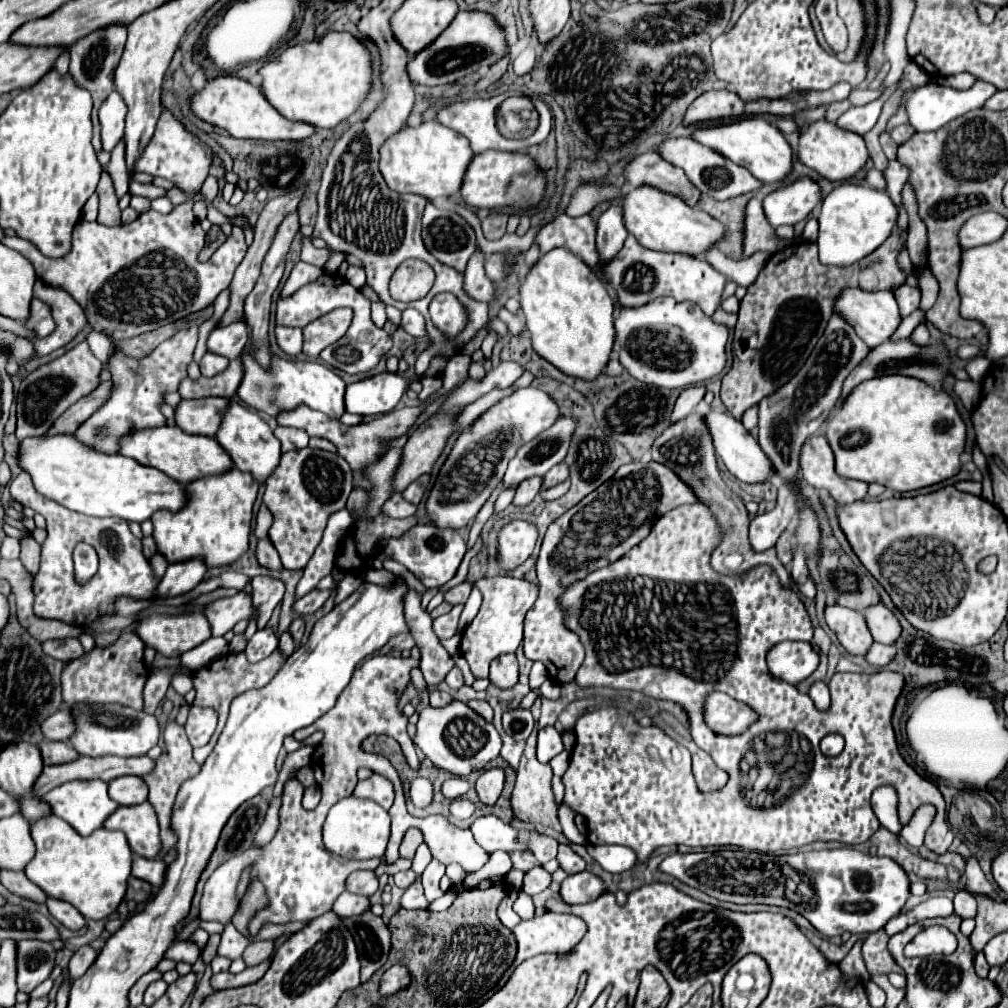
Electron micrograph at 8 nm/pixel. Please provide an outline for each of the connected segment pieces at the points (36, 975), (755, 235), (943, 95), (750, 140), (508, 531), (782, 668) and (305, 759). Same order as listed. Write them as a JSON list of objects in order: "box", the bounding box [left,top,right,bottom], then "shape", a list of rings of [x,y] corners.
[{"box":[17,940,55,994],"shape":[[[23,940],[17,944],[17,984],[21,992],[31,994],[49,978],[55,966],[55,948],[41,940]]]},{"box":[743,198,779,256],"shape":[[[751,198],[745,206],[745,220],[743,220],[743,256],[751,256],[759,250],[773,254],[777,250],[777,242],[779,238],[765,220],[761,200]]]},{"box":[907,82,995,132],"shape":[[[975,82],[971,88],[967,90],[955,90],[955,88],[947,88],[947,86],[941,86],[941,84],[927,84],[927,86],[921,86],[915,94],[909,96],[907,100],[907,114],[909,114],[909,122],[915,126],[917,132],[935,132],[939,128],[943,128],[945,124],[949,124],[951,120],[971,112],[971,110],[977,110],[977,108],[983,108],[985,100],[991,98],[995,94],[995,86],[991,86],[989,82]]]},{"box":[693,116,793,184],"shape":[[[749,116],[745,120],[739,120],[729,126],[719,126],[719,128],[707,128],[707,130],[697,130],[693,136],[697,142],[713,148],[715,152],[723,154],[725,158],[733,160],[739,166],[745,166],[755,178],[763,180],[765,184],[773,182],[783,182],[791,172],[793,172],[793,148],[783,136],[783,132],[759,118],[759,116]]]},{"box":[499,520,537,570],"shape":[[[515,520],[499,532],[499,560],[503,568],[511,570],[525,562],[535,546],[537,540],[537,530],[529,522]]]},{"box":[767,642,819,686],"shape":[[[779,642],[769,650],[767,666],[775,678],[797,686],[815,672],[819,654],[809,642]]]},{"box":[273,746,313,798],"shape":[[[304,746],[295,752],[287,754],[279,772],[277,783],[274,786],[273,798],[281,796],[283,785],[295,769],[311,765],[311,756],[313,752],[313,747]]]}]

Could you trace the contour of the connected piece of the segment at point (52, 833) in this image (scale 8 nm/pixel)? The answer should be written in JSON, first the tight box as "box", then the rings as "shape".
{"box":[25,816,133,920],"shape":[[[53,816],[47,822],[35,822],[31,836],[35,836],[37,854],[27,864],[25,874],[47,896],[71,902],[87,920],[103,920],[117,910],[127,892],[133,866],[133,854],[123,832],[103,828],[85,838],[67,822]]]}

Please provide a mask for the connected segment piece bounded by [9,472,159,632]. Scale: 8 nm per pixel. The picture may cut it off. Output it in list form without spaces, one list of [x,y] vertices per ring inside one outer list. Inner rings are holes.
[[[21,472],[13,482],[11,482],[11,496],[21,502],[23,506],[29,506],[33,508],[35,512],[43,514],[45,520],[47,520],[47,540],[45,544],[41,546],[41,568],[33,580],[33,592],[35,592],[35,614],[43,616],[43,618],[55,618],[55,620],[61,620],[61,622],[67,622],[67,624],[77,624],[77,626],[83,626],[85,632],[91,632],[87,628],[89,622],[93,622],[95,618],[101,618],[105,614],[113,614],[113,608],[111,608],[111,602],[115,596],[119,594],[129,594],[129,596],[135,596],[135,598],[151,598],[153,592],[155,592],[155,586],[159,580],[153,578],[151,574],[151,568],[149,568],[149,562],[147,558],[143,556],[141,552],[141,540],[137,540],[131,530],[129,530],[129,524],[127,520],[121,520],[121,518],[91,518],[91,516],[85,516],[85,514],[79,514],[79,512],[71,512],[69,508],[45,498],[43,494],[39,494],[33,486],[33,480],[27,472]],[[77,542],[87,542],[91,544],[97,554],[99,554],[99,570],[97,574],[87,580],[83,586],[75,586],[75,570],[73,570],[73,548]]]

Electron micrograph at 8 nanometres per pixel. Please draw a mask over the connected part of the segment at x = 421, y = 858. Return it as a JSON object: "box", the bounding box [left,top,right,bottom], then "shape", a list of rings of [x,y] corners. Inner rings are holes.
{"box":[411,842,433,874],"shape":[[[423,842],[423,844],[417,848],[417,854],[415,854],[415,858],[413,858],[413,866],[411,866],[411,868],[415,870],[415,874],[421,874],[431,860],[433,860],[431,850],[429,850],[429,846]]]}

